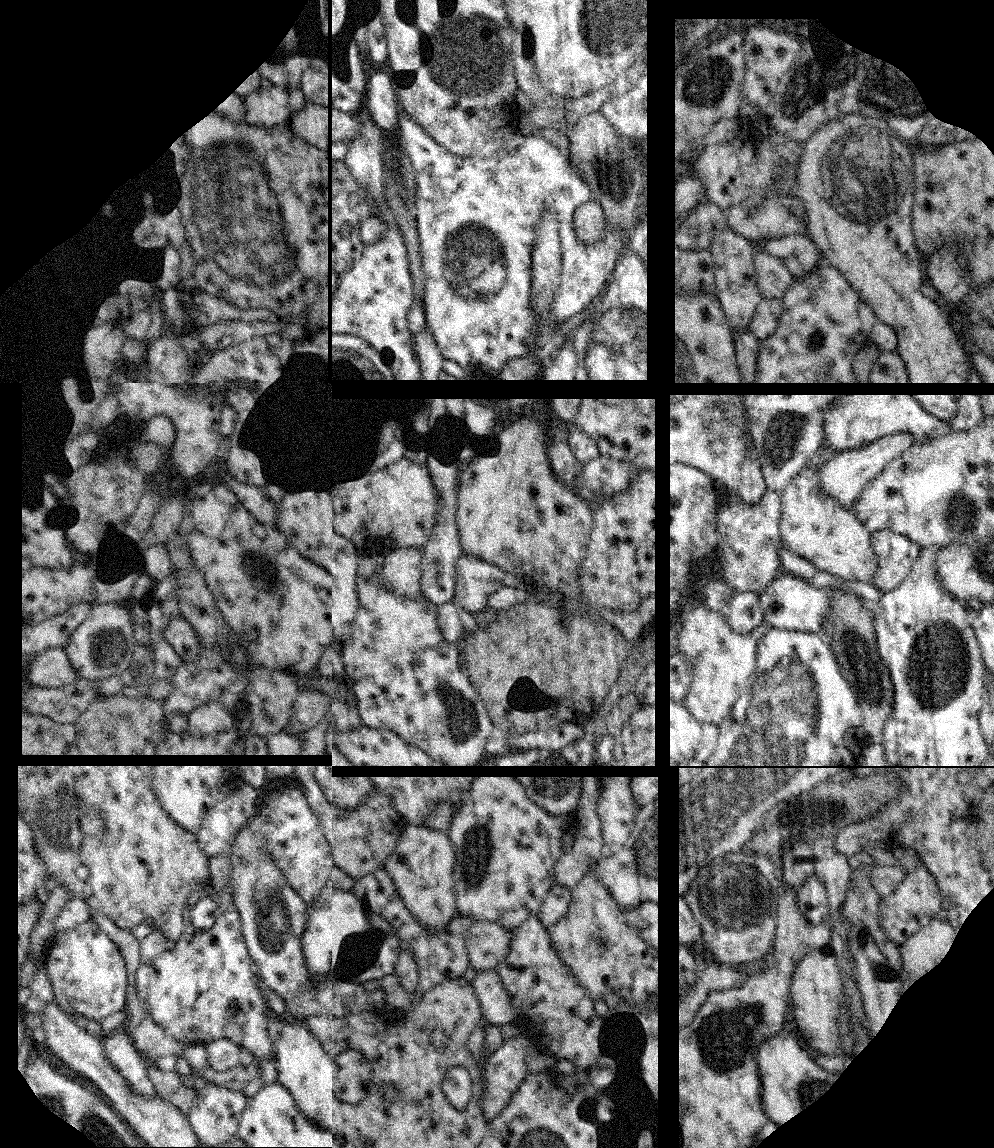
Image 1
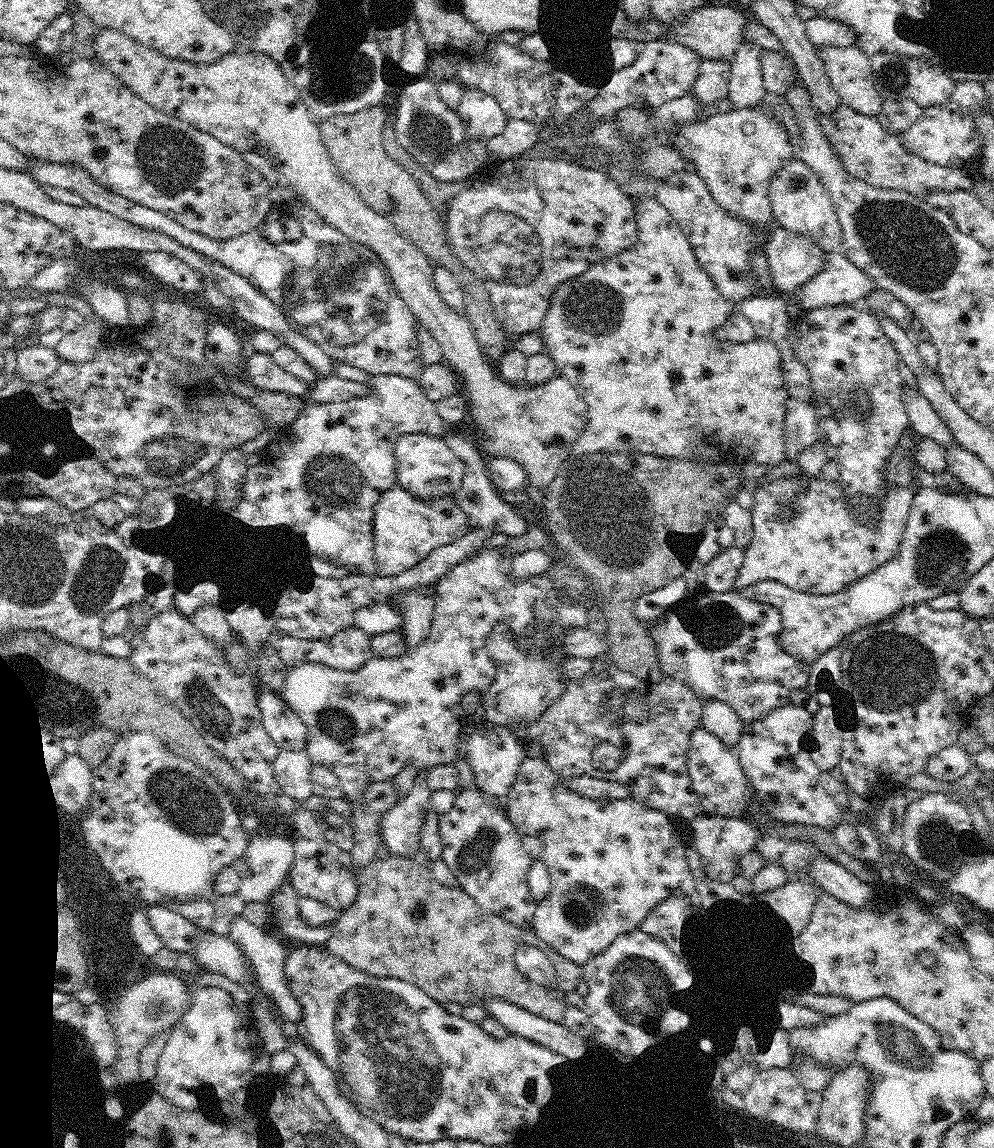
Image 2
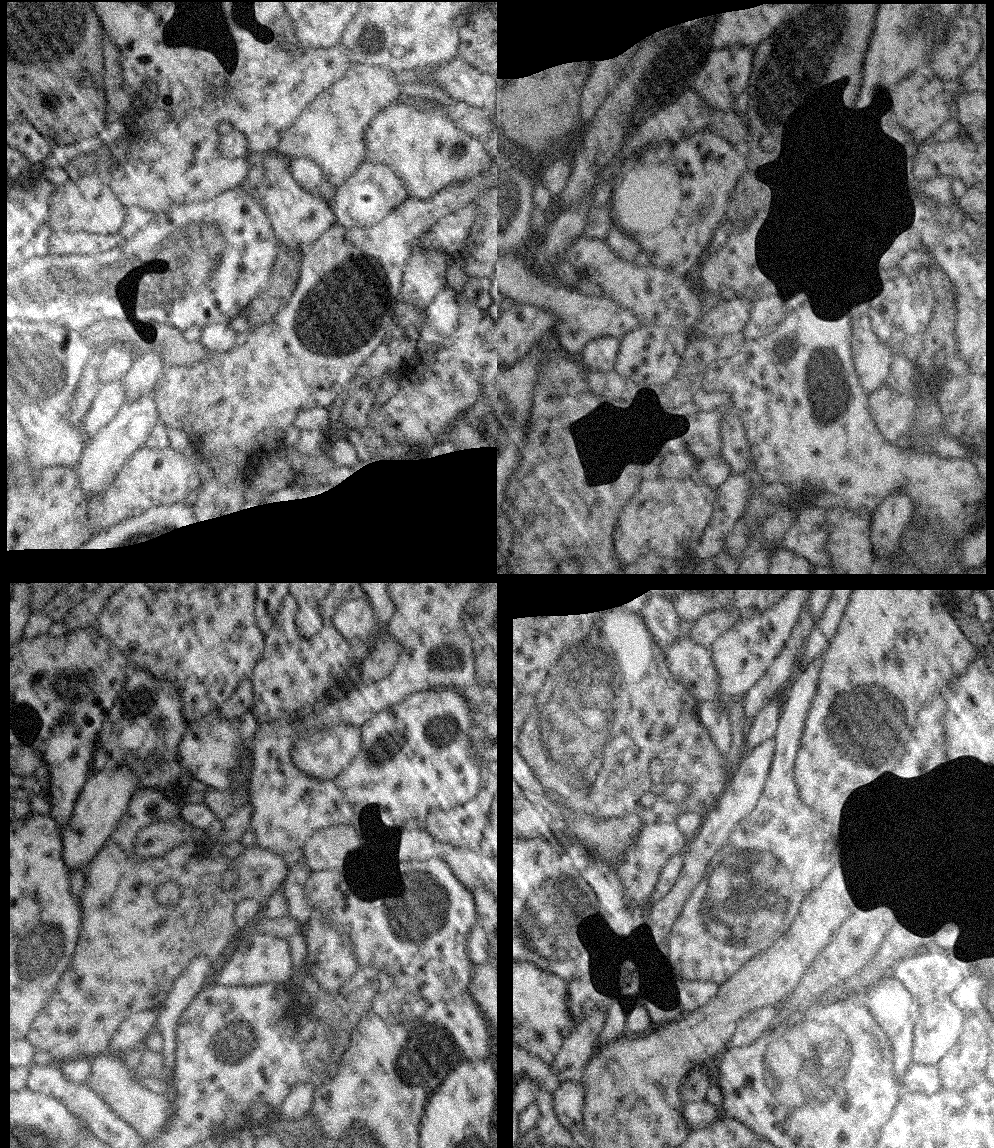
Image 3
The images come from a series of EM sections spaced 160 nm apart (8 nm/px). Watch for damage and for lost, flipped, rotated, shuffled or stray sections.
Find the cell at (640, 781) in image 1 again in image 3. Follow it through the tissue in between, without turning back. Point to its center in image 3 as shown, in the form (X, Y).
(62, 241)

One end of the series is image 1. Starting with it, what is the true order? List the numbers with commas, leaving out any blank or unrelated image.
1, 3, 2

